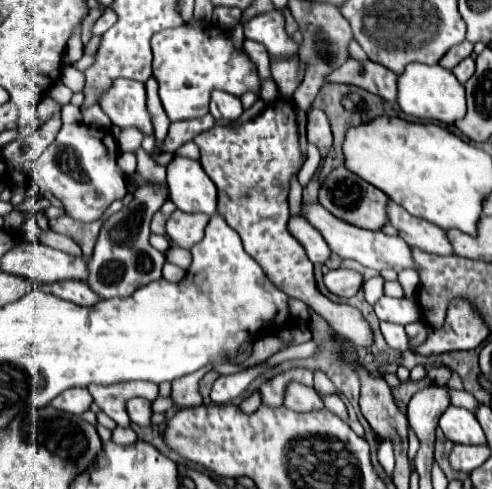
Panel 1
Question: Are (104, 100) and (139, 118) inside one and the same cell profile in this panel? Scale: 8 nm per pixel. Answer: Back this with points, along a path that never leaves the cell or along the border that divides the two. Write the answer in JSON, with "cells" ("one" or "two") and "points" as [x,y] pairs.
{"cells":"one","points":[[125,118]]}

